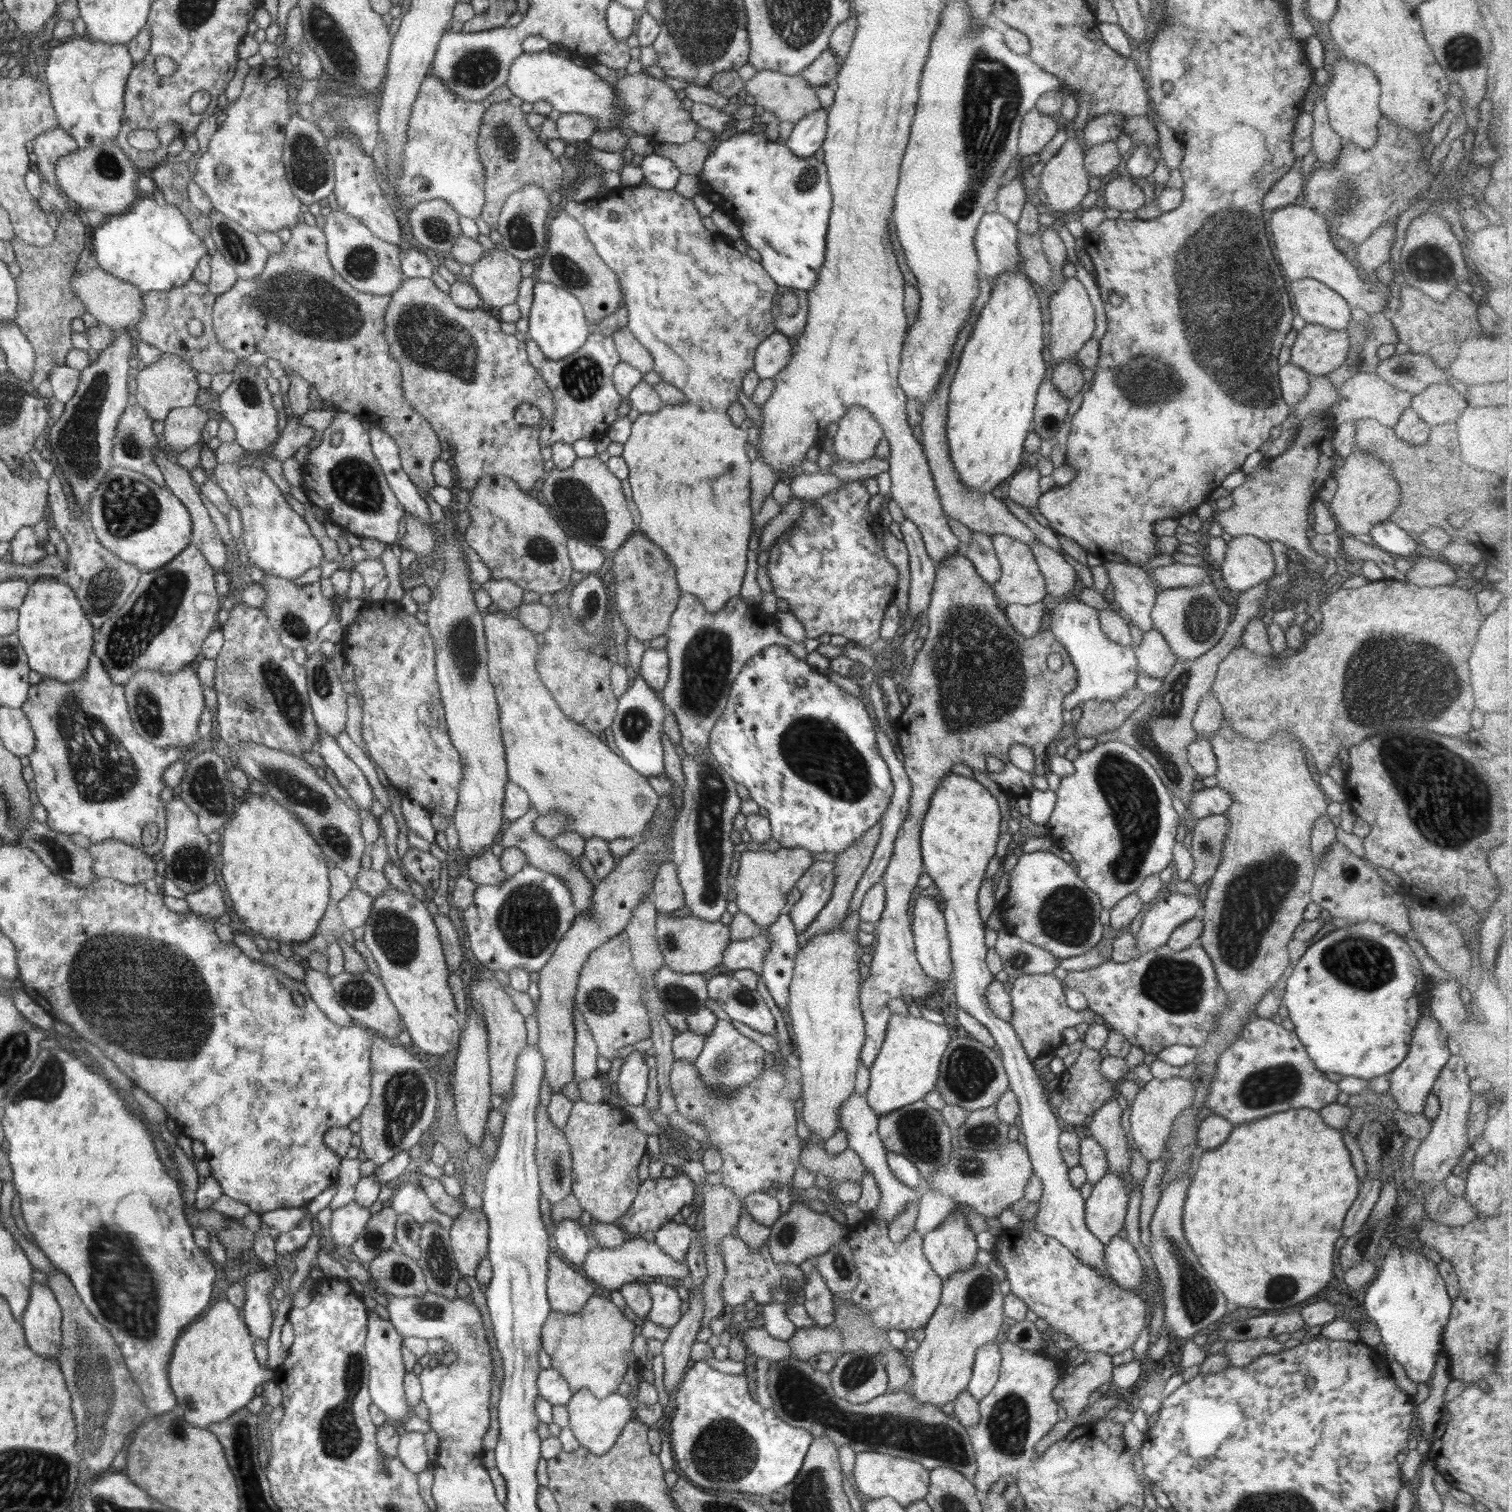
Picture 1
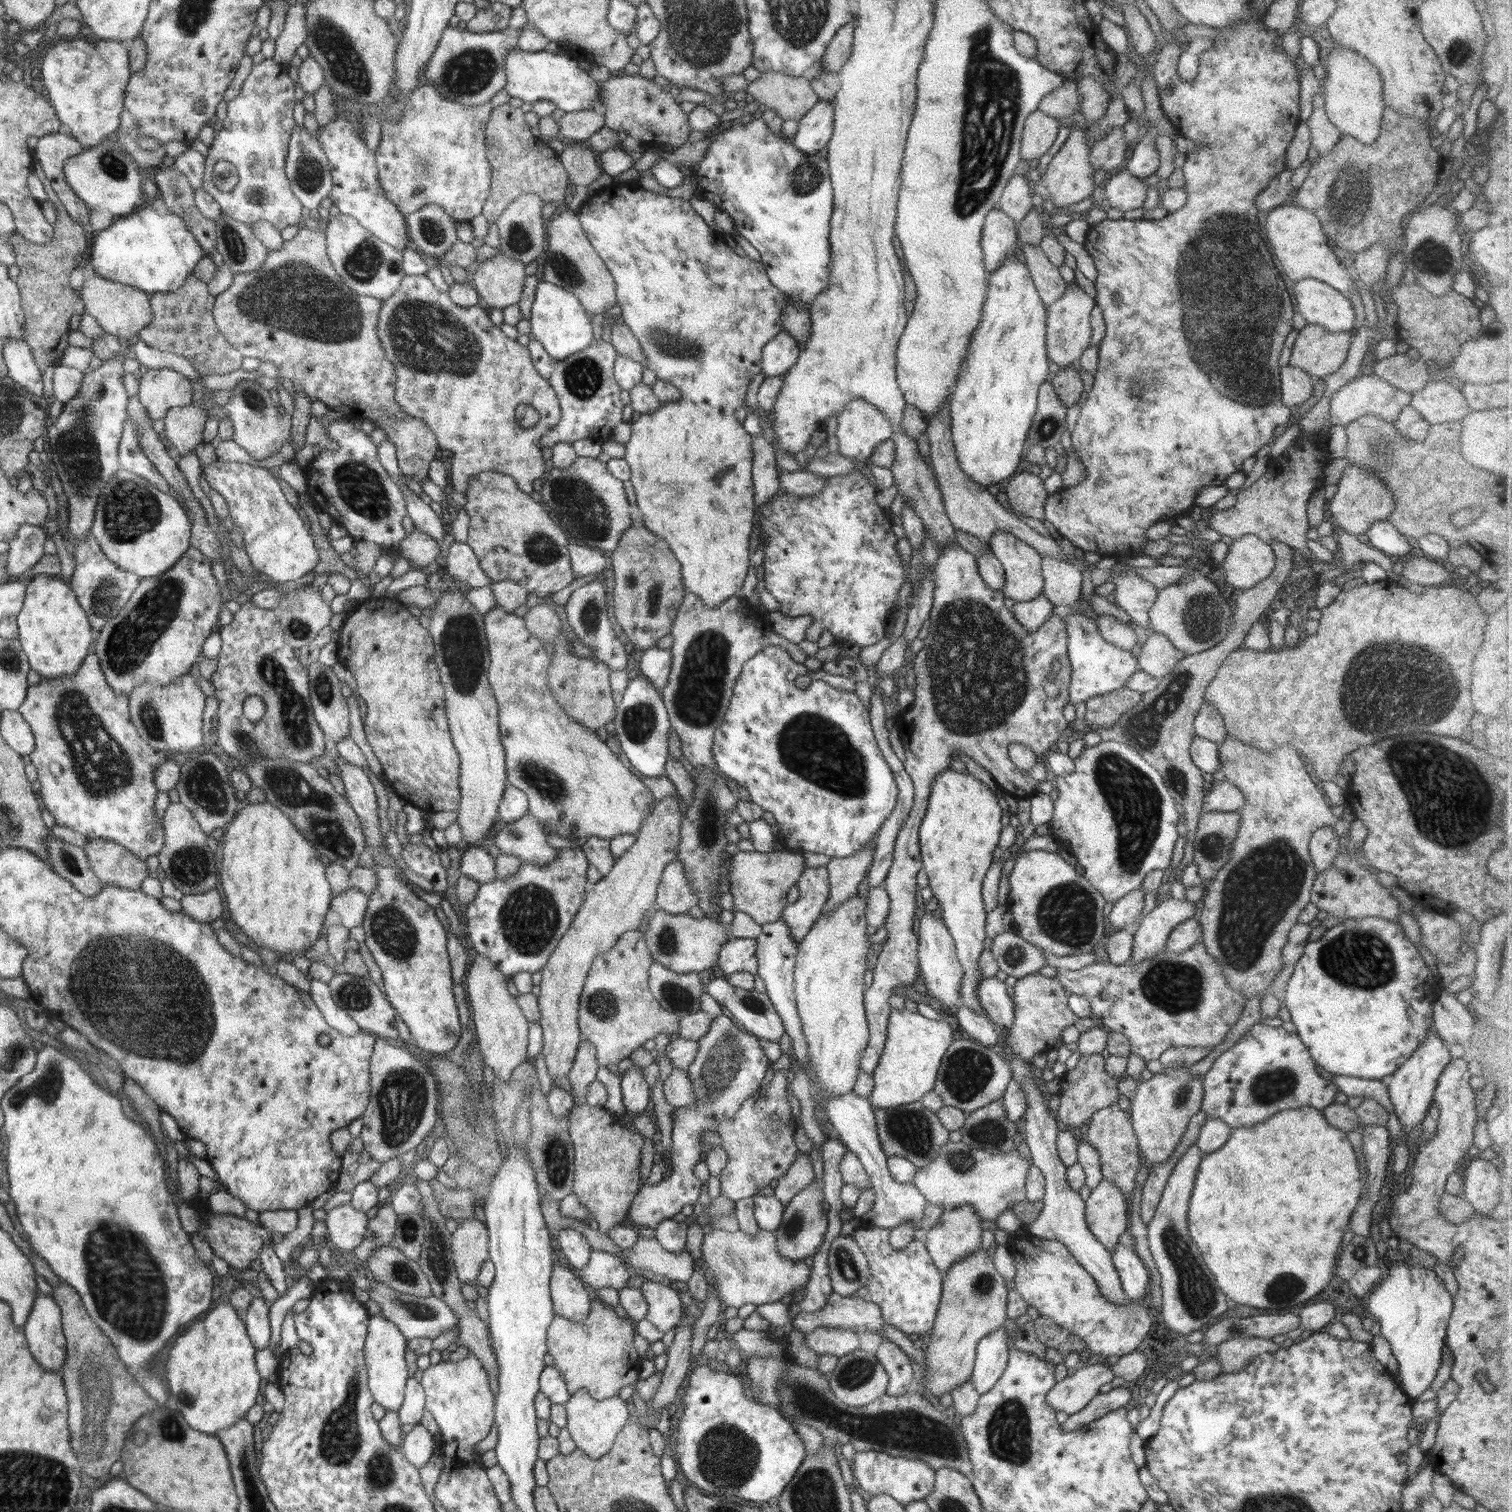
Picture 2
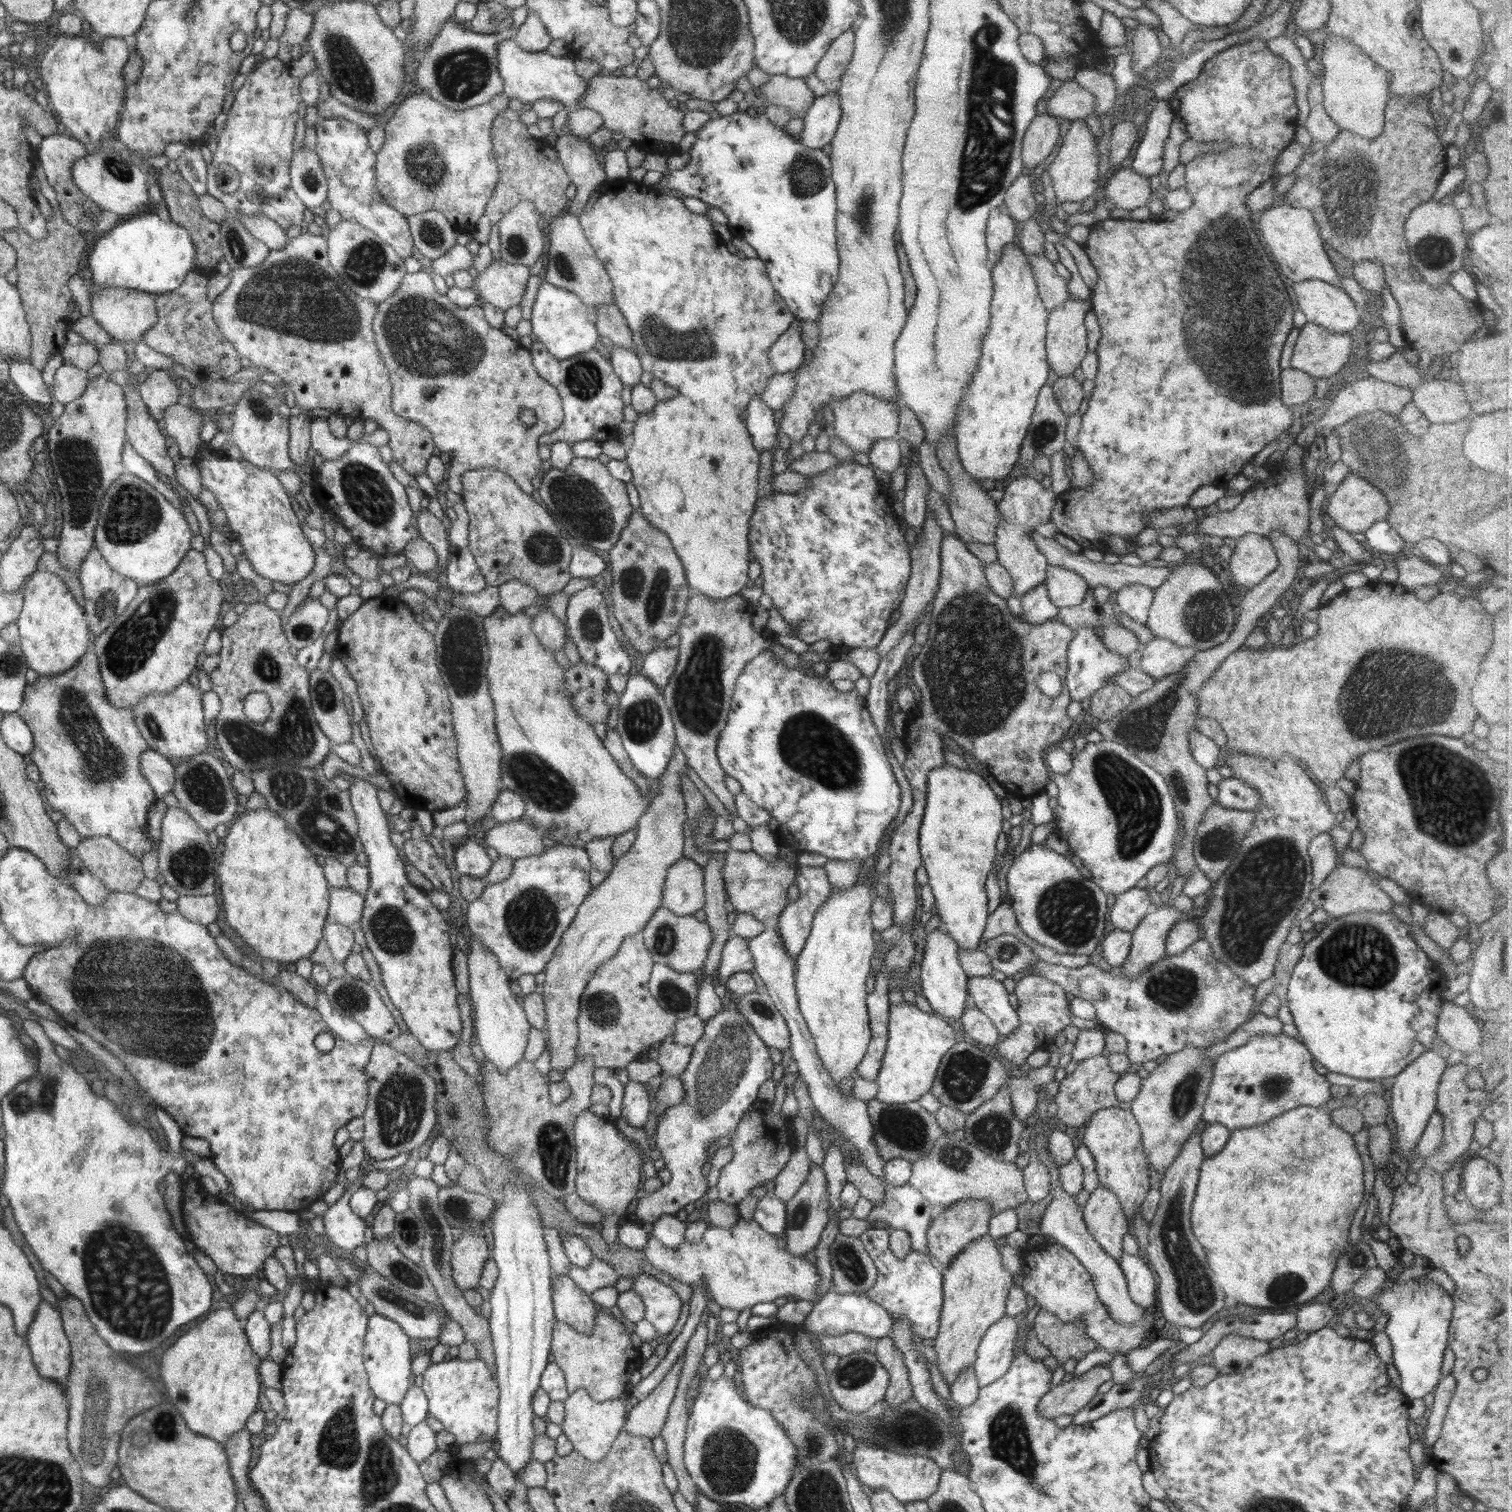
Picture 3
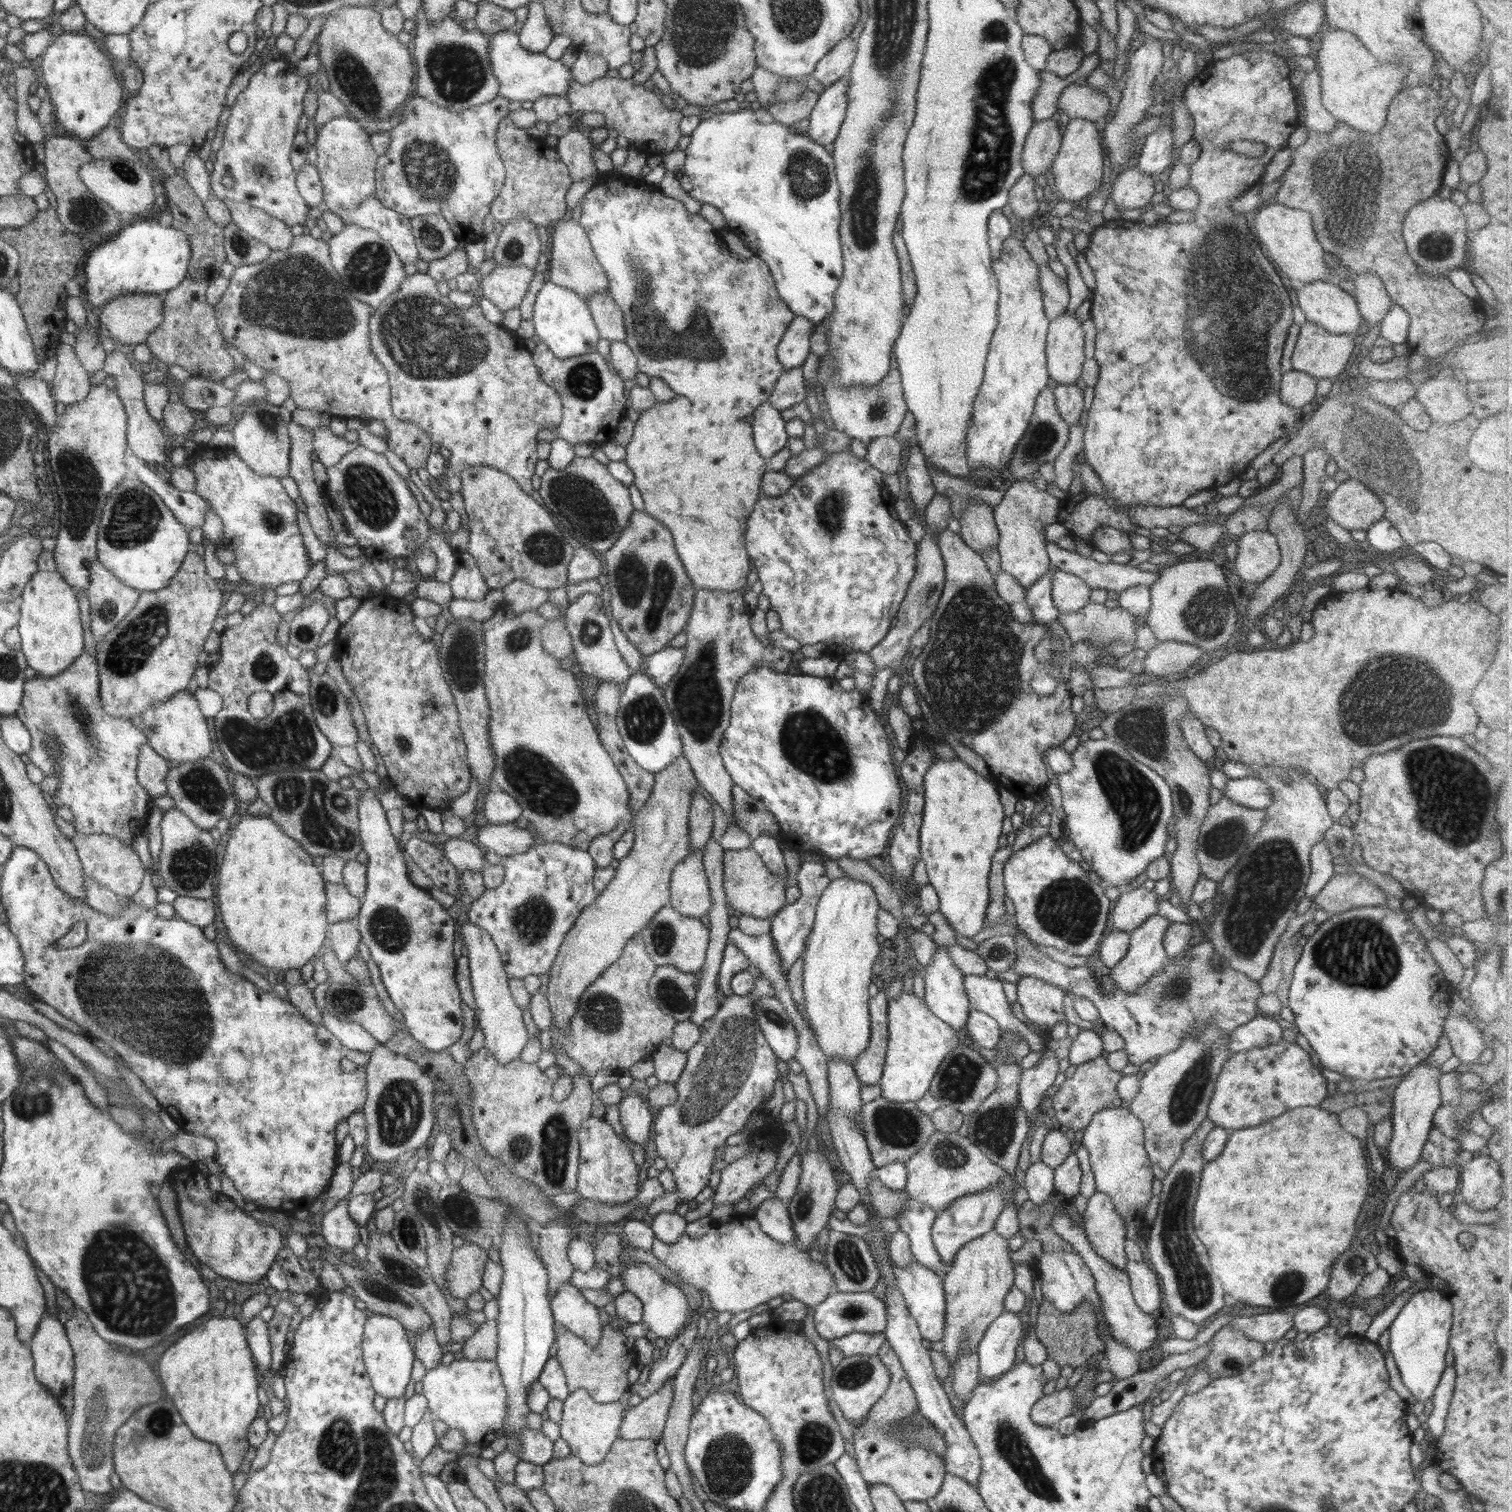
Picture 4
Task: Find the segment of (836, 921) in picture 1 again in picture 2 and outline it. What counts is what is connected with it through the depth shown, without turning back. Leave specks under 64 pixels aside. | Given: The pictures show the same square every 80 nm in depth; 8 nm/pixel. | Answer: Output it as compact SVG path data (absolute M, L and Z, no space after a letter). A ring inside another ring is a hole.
M875 838L856 854L846 858L831 857L830 862L825 865L829 874L830 890L822 915L829 915L838 905L858 894L858 886L868 872L874 851Z

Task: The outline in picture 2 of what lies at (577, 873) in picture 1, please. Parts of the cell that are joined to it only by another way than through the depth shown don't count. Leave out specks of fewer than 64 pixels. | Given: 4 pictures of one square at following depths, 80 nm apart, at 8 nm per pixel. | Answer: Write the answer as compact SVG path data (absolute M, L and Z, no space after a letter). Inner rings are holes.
M526 813L522 818L506 823L494 836L501 854L513 854L523 861L547 865L556 857L558 848L547 841L547 834L535 816Z

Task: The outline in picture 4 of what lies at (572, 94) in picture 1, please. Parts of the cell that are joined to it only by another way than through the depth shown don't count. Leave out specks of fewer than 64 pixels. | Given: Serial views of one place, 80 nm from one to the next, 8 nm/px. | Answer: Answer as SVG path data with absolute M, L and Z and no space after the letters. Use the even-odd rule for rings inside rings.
M500 31L489 36L489 57L492 72L500 83L498 94L509 101L534 102L546 95L567 96L567 88L573 79L571 69L568 69L560 59L553 60L545 53L526 50L520 43L517 33Z

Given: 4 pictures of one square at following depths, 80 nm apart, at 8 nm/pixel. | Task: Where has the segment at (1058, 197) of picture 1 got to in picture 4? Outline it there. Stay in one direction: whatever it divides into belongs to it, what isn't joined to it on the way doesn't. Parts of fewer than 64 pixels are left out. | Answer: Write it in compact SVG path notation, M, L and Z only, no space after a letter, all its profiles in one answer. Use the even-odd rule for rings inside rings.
M1074 118L1069 120L1062 131L1060 151L1058 151L1058 155L1052 163L1051 170L1055 176L1056 188L1064 201L1078 203L1097 191L1102 184L1105 154L1100 144L1099 128L1097 126L1099 126L1099 123L1094 121Z

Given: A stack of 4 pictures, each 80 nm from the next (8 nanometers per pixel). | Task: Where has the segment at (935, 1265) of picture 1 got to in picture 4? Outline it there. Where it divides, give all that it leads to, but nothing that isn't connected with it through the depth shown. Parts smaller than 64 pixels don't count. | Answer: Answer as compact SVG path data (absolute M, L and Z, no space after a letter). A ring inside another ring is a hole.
M994 1185L992 1188L976 1194L962 1195L943 1209L940 1216L935 1217L931 1238L942 1263L950 1265L962 1246L994 1229L994 1223L1005 1207L1003 1194L1005 1194L1005 1190Z

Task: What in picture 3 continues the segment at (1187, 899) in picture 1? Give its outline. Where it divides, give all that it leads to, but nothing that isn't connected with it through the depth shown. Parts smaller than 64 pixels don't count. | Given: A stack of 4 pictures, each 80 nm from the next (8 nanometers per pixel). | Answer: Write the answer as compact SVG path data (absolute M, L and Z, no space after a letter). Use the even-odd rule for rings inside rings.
M1168 903L1153 907L1131 932L1128 958L1118 968L1133 980L1166 955L1165 942L1174 923L1186 918Z

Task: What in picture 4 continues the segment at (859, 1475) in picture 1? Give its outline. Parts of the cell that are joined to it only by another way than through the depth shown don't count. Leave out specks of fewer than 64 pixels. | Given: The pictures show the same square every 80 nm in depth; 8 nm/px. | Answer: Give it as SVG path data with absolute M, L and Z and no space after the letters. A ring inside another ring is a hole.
M888 1341L877 1354L890 1374L889 1387L867 1414L867 1419L854 1431L849 1449L858 1463L861 1475L868 1484L885 1484L898 1495L902 1502L915 1500L924 1502L936 1496L945 1477L945 1464L938 1453L929 1451L918 1441L907 1445L891 1432L891 1426L908 1418L918 1408L918 1401L907 1380L900 1359Z

